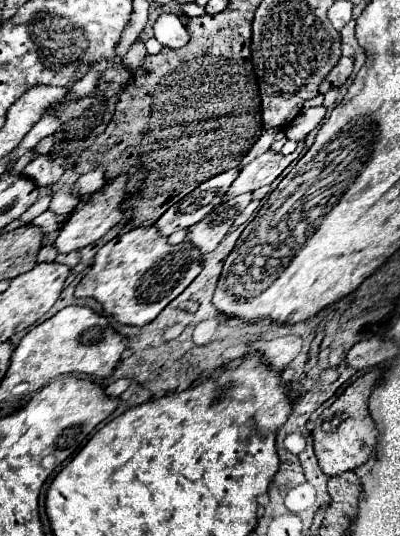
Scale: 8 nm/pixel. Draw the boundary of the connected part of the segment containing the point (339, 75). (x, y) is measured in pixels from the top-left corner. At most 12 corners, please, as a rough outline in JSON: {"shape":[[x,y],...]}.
{"shape":[[341,57],[321,83],[319,93],[337,89],[353,73],[353,59]]}

